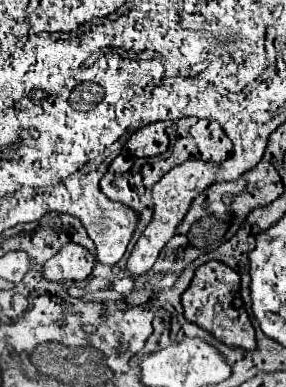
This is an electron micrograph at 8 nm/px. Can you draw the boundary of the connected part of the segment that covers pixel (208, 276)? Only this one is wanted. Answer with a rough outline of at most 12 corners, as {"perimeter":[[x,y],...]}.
{"perimeter":[[222,262],[196,270],[184,316],[226,346],[252,352],[240,276]]}

